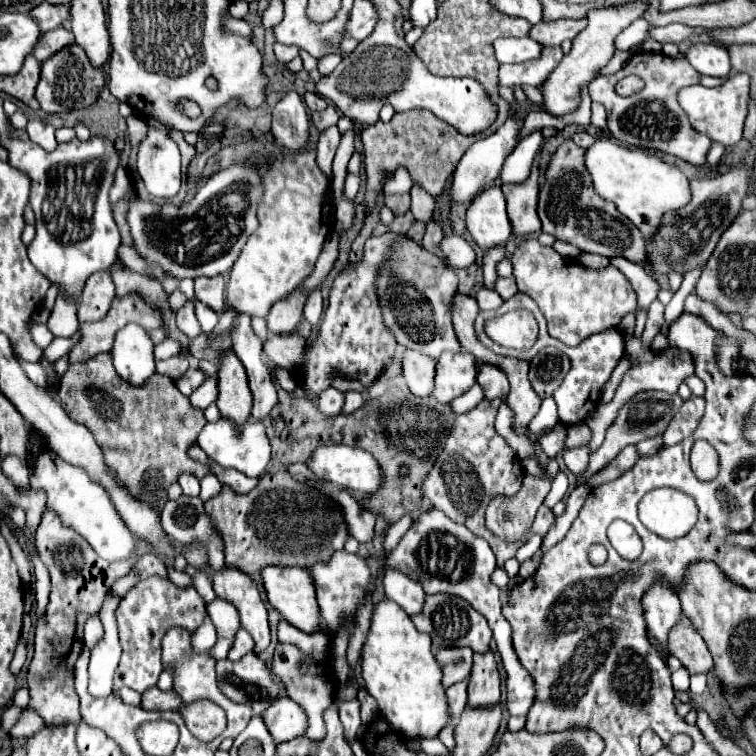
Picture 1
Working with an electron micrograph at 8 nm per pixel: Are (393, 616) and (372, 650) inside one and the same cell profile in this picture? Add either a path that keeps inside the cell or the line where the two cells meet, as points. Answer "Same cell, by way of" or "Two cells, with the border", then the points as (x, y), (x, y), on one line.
Same cell, by way of (385, 634)

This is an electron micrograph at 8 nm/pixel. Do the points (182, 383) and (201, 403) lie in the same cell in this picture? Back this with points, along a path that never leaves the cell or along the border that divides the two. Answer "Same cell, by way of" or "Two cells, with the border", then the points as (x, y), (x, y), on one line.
Two cells, with the border (188, 396), (191, 396), (191, 393), (193, 393), (195, 389), (198, 389), (205, 382), (207, 376)

